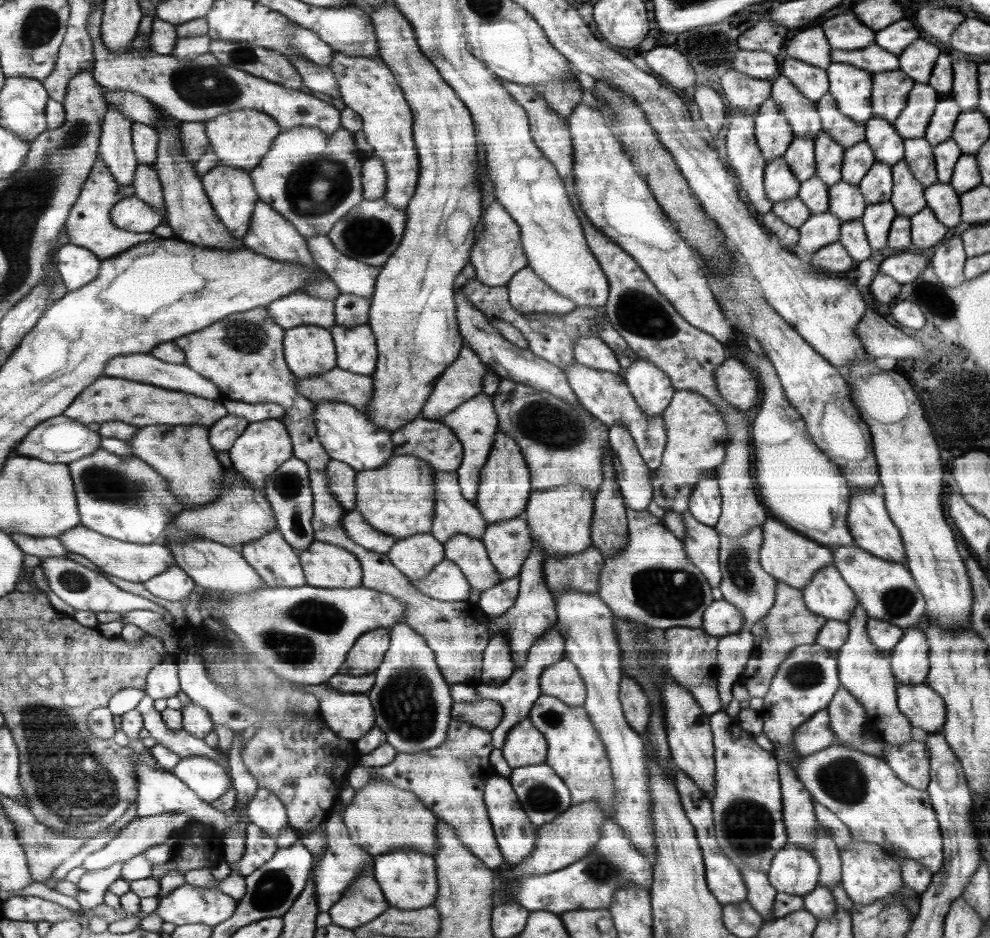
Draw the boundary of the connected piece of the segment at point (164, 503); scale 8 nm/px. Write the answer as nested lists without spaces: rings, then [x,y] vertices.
[[[100,450],[68,464],[78,498],[81,524],[122,542],[151,545],[161,542],[177,511],[183,509],[168,481],[138,458],[122,458]]]

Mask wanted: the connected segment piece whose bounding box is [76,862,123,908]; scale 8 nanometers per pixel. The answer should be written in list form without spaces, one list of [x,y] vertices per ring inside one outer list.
[[[117,862],[108,866],[108,869],[100,871],[87,871],[79,882],[77,901],[81,908],[94,908],[102,904],[103,895],[108,887],[116,880],[121,879],[123,862]]]

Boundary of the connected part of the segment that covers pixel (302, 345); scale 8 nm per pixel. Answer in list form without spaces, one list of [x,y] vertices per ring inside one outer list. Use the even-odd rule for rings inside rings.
[[[301,325],[286,330],[283,355],[296,378],[319,377],[338,366],[338,352],[331,330],[315,325]]]

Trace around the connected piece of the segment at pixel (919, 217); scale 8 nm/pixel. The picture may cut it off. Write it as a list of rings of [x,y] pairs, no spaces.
[[[928,206],[909,218],[911,220],[912,248],[932,248],[944,240],[949,227],[944,226]]]

